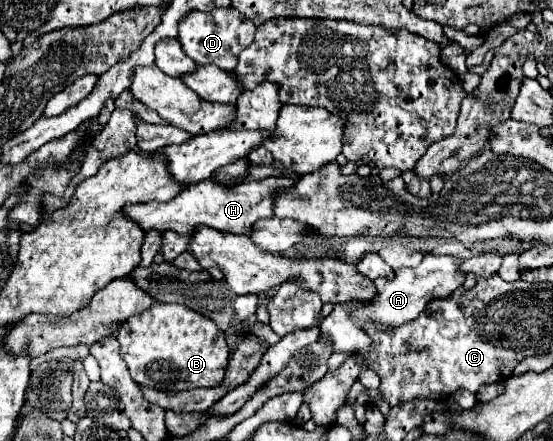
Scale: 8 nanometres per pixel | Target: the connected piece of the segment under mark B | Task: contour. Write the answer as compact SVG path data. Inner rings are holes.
M156 302L150 310L130 316L118 330L120 356L130 376L140 384L166 392L218 386L228 366L230 350L224 344L224 332L210 318L188 310L182 304Z

